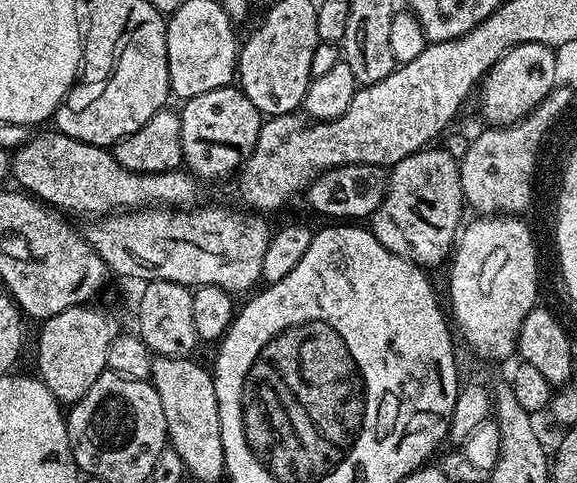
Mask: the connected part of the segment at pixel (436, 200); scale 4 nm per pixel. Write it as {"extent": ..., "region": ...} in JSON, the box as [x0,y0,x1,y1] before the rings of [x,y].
{"extent":[371,148,463,268],"region":[[[444,148],[417,150],[399,160],[387,174],[385,198],[373,213],[371,229],[375,240],[403,260],[422,268],[437,266],[450,257],[463,225],[461,167]]]}

